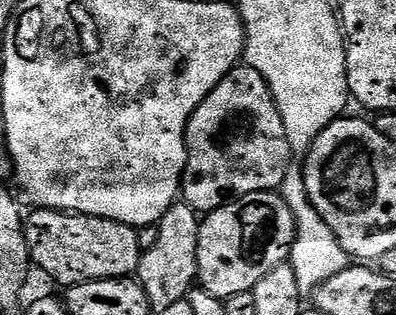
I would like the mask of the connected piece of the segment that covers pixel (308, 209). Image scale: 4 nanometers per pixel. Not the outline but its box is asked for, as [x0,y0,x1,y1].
[281,170,351,294]

